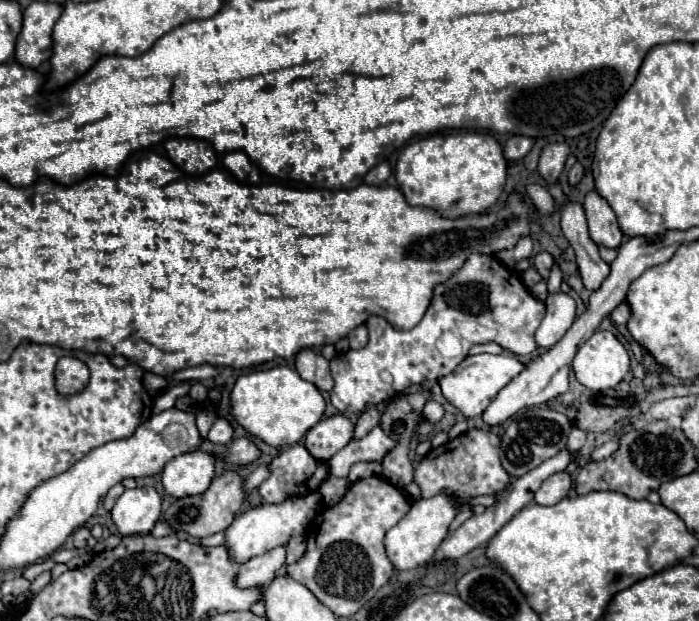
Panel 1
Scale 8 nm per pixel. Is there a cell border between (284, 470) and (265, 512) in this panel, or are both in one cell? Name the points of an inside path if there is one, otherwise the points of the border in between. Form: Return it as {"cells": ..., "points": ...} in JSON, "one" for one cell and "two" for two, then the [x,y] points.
{"cells":"two","points":[[260,501],[276,504],[281,503],[288,497],[307,495],[313,490],[318,490]]}

